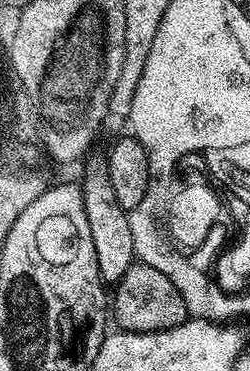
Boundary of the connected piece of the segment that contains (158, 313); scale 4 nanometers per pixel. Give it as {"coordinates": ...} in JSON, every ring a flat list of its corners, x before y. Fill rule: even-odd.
{"coordinates":[[134,261,115,284,110,307,115,326,128,332,165,331,177,327,189,318,186,303,174,283,154,266,139,261]]}

